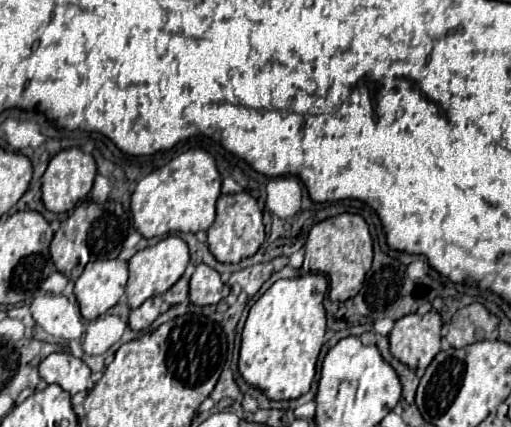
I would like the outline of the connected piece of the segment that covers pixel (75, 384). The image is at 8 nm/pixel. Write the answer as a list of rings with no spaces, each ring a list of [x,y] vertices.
[[[53,353],[41,361],[39,377],[47,385],[55,383],[63,387],[71,395],[89,391],[91,387],[91,369],[71,353]]]

